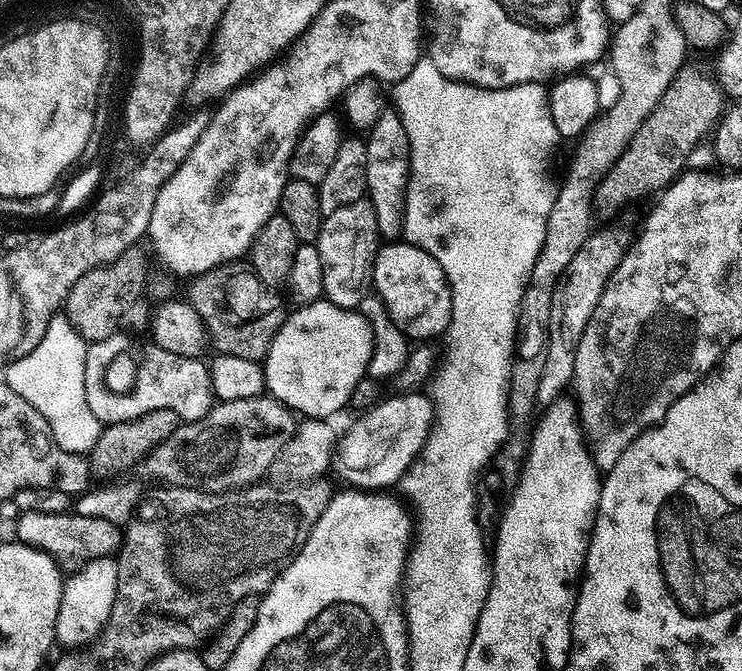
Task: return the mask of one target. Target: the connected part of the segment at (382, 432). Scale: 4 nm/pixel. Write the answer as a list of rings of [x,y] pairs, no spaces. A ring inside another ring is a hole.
[[[412,392],[409,396],[383,399],[363,413],[345,436],[343,433],[339,437],[334,464],[340,467],[340,476],[348,483],[345,485],[356,490],[388,490],[407,473],[434,431],[434,404],[424,396]]]

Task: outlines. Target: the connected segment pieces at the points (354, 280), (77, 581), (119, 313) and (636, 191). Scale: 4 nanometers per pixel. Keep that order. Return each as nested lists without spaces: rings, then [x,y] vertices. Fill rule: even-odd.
[[[371,199],[356,200],[350,206],[342,206],[334,214],[325,216],[315,242],[318,258],[322,258],[323,299],[334,306],[359,309],[362,298],[370,292],[372,263],[381,242]]]
[[[99,556],[75,569],[65,579],[56,623],[56,639],[61,645],[64,643],[65,649],[86,645],[99,636],[114,606],[117,578],[118,566],[115,559],[112,556]]]
[[[137,246],[126,250],[114,262],[82,274],[82,278],[74,282],[66,301],[66,315],[85,341],[105,340],[113,336],[121,327],[124,311],[143,294],[144,283],[148,280],[149,253],[142,249]]]
[[[684,66],[670,82],[666,94],[654,106],[654,110],[642,122],[626,150],[614,162],[614,166],[600,179],[592,193],[592,207],[595,215],[610,216],[631,200],[642,196],[659,194],[685,171],[688,155],[700,144],[704,135],[715,129],[725,111],[725,93],[715,79],[696,68]],[[708,132],[708,133],[707,133]]]

